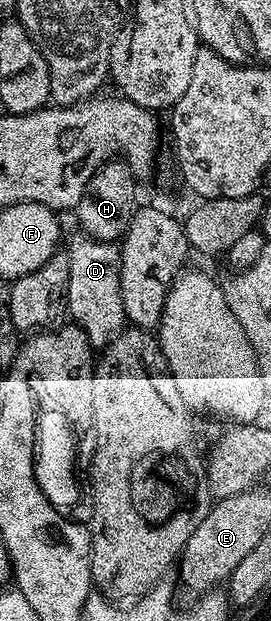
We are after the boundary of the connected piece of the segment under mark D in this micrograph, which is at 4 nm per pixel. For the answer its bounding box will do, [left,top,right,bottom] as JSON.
[66,236,125,348]

